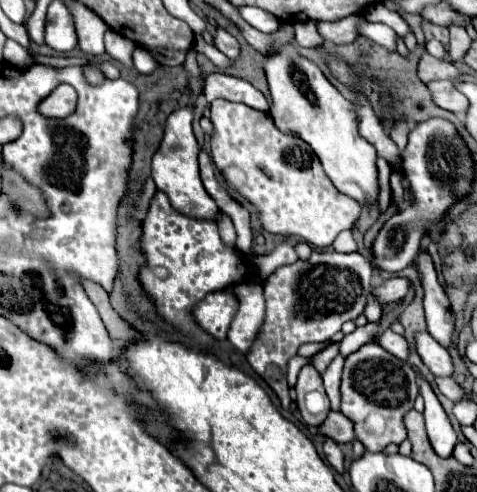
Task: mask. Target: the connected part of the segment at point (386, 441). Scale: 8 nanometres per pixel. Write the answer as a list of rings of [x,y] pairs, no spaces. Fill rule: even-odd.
[[[366,343],[346,357],[340,411],[354,421],[356,439],[360,439],[368,451],[382,451],[386,445],[400,445],[406,439],[404,415],[414,407],[416,395],[418,385],[410,363],[398,361],[378,343]]]

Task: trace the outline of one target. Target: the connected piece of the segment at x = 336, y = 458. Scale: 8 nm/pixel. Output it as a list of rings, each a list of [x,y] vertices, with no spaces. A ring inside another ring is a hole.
[[[326,437],[326,441],[324,441],[324,455],[326,455],[328,463],[330,463],[338,473],[342,473],[342,469],[344,469],[344,455],[342,455],[340,447],[336,445],[336,441],[332,441],[330,437]]]

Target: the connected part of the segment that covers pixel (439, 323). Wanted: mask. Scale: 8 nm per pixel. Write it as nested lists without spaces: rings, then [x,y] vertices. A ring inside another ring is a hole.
[[[422,251],[416,259],[422,285],[424,285],[424,309],[428,333],[444,347],[454,345],[454,311],[446,297],[446,291],[436,281],[436,271],[430,255]]]

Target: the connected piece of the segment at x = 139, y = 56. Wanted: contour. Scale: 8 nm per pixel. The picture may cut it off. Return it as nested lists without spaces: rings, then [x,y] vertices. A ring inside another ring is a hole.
[[[136,47],[136,51],[134,51],[134,65],[136,65],[136,69],[138,69],[140,73],[148,75],[148,73],[152,73],[160,63],[158,63],[146,49]]]

